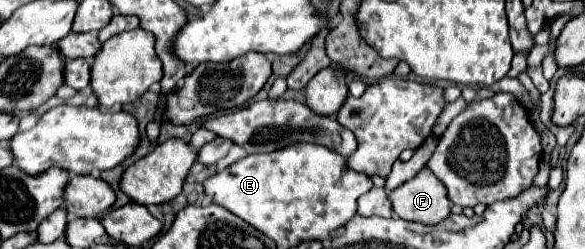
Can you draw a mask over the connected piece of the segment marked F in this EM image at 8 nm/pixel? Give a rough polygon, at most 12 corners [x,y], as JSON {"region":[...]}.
{"region":[[429,168],[391,190],[395,216],[435,226],[451,214]]}

